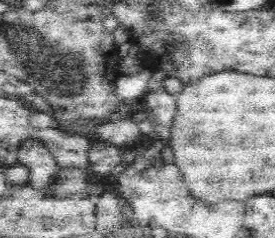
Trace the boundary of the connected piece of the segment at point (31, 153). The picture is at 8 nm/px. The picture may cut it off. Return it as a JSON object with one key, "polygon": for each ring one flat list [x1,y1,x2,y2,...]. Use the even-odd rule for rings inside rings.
{"polygon":[[29,140,18,150,18,162,29,171,27,185,39,190,50,189,60,181,60,169,54,156,38,141]]}

